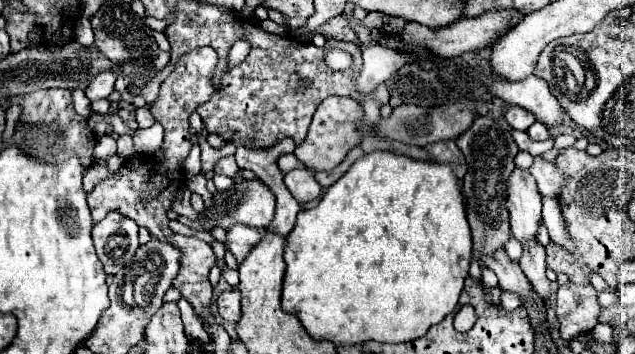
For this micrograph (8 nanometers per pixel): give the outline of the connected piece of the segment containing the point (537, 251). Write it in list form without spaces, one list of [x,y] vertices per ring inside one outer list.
[[[534,239],[534,243],[526,243],[524,253],[520,257],[520,267],[524,271],[524,275],[528,277],[528,281],[532,283],[534,291],[538,293],[538,297],[546,303],[552,291],[552,283],[546,277],[546,255],[544,255],[544,247]]]

